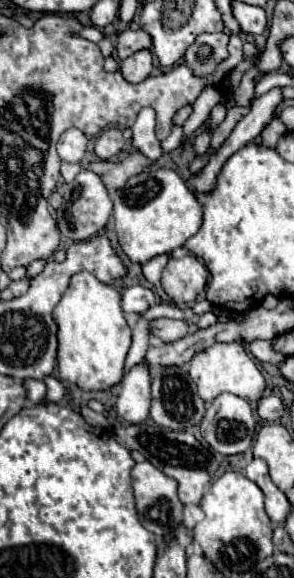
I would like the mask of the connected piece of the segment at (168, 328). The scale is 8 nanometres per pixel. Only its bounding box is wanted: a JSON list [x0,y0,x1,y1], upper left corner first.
[150,318,190,342]

